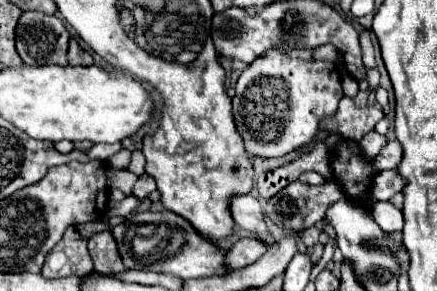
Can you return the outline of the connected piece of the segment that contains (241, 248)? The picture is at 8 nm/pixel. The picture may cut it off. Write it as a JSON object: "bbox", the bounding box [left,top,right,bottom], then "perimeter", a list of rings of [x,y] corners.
{"bbox":[225,237,267,271],"perimeter":[[[251,237],[251,239],[239,239],[227,253],[225,253],[225,269],[227,271],[235,271],[241,267],[247,267],[251,263],[255,263],[263,253],[267,251],[267,247],[263,247],[263,243],[259,243],[259,239]]]}

